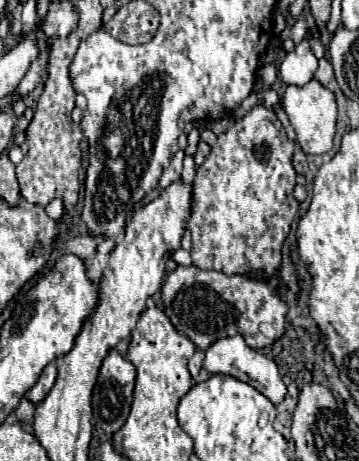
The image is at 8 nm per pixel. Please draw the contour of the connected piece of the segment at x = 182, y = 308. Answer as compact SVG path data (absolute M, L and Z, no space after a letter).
M177 266L163 282L161 302L163 310L167 308L171 324L201 350L207 350L209 344L219 338L235 334L241 334L247 346L259 350L273 344L285 332L285 302L265 282L249 280L247 276L227 276L197 266Z

